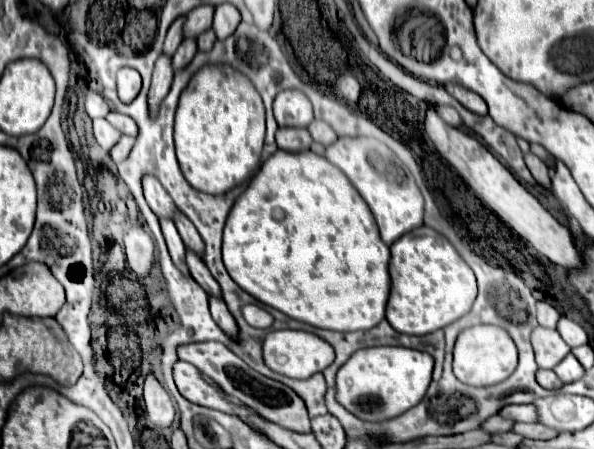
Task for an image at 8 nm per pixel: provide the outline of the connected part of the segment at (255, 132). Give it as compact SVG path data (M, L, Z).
M203 66L181 92L175 114L175 150L185 180L199 192L225 194L257 172L263 142L265 106L249 78L231 66Z

